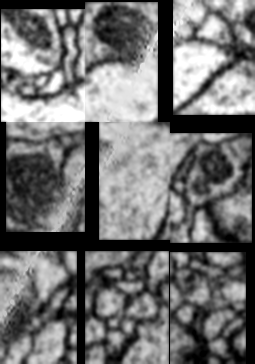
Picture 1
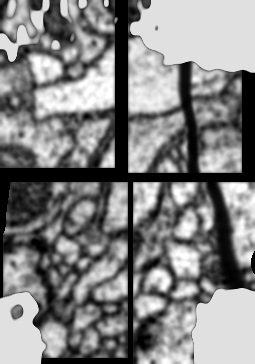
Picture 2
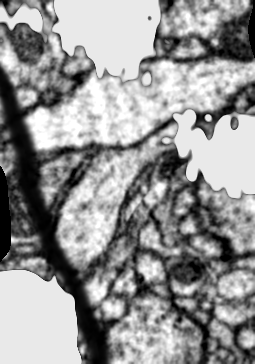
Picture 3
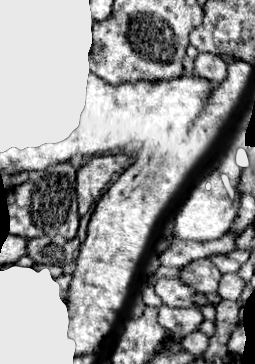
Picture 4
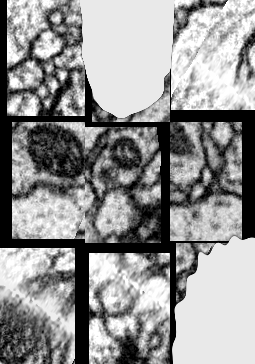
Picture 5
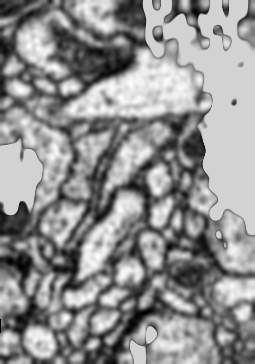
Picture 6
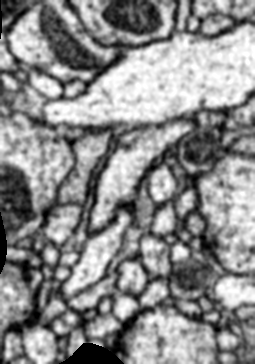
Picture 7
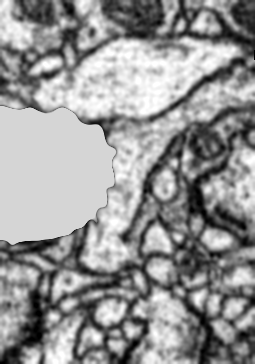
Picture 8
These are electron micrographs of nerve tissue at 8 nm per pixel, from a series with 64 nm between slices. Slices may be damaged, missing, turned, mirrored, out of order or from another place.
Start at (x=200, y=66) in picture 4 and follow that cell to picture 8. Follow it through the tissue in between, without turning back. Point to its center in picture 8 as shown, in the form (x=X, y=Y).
(x=207, y=23)

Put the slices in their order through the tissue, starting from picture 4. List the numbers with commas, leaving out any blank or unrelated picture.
4, 5, 1, 8, 3, 2, 7, 6

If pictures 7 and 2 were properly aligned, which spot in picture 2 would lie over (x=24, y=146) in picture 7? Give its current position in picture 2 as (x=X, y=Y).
(x=25, y=129)

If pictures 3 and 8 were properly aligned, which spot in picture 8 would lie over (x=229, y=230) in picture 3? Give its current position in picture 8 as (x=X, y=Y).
(x=227, y=225)

